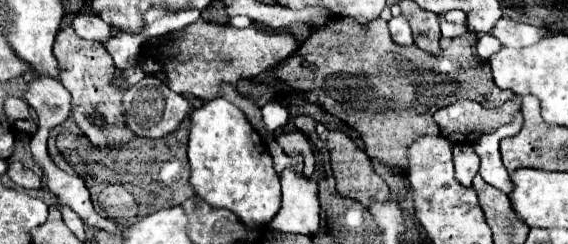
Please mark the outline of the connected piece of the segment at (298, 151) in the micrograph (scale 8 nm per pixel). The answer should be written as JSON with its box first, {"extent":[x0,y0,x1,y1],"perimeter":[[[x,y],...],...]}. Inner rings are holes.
{"extent":[276,131,314,177],"perimeter":[[[296,131],[296,133],[278,135],[276,141],[286,155],[302,155],[304,157],[304,175],[310,177],[314,171],[314,153],[312,153],[312,147],[310,147],[306,135]]]}

